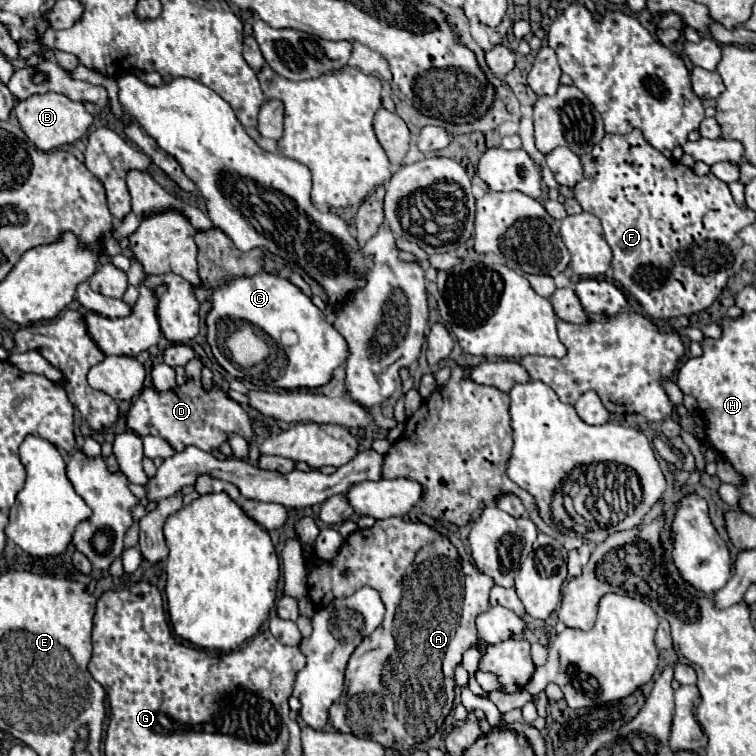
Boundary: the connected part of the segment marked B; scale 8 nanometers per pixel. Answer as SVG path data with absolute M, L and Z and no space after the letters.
M44 92L44 94L34 94L22 102L18 102L18 106L14 108L16 118L24 130L24 134L28 136L28 140L40 148L40 150L56 150L62 144L74 144L76 140L80 140L90 124L92 124L92 114L88 114L84 110L82 102L74 102L64 94L58 92Z

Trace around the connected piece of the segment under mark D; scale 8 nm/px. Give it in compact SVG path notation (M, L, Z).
M192 358L186 364L186 384L176 386L164 394L158 394L152 386L144 388L136 402L130 406L128 412L128 426L138 434L154 434L166 438L174 450L184 450L188 444L194 444L202 450L218 450L222 442L226 442L228 434L240 434L246 440L252 438L252 424L244 408L230 400L220 388L214 386L212 392L206 392L200 382L202 362L200 358Z

